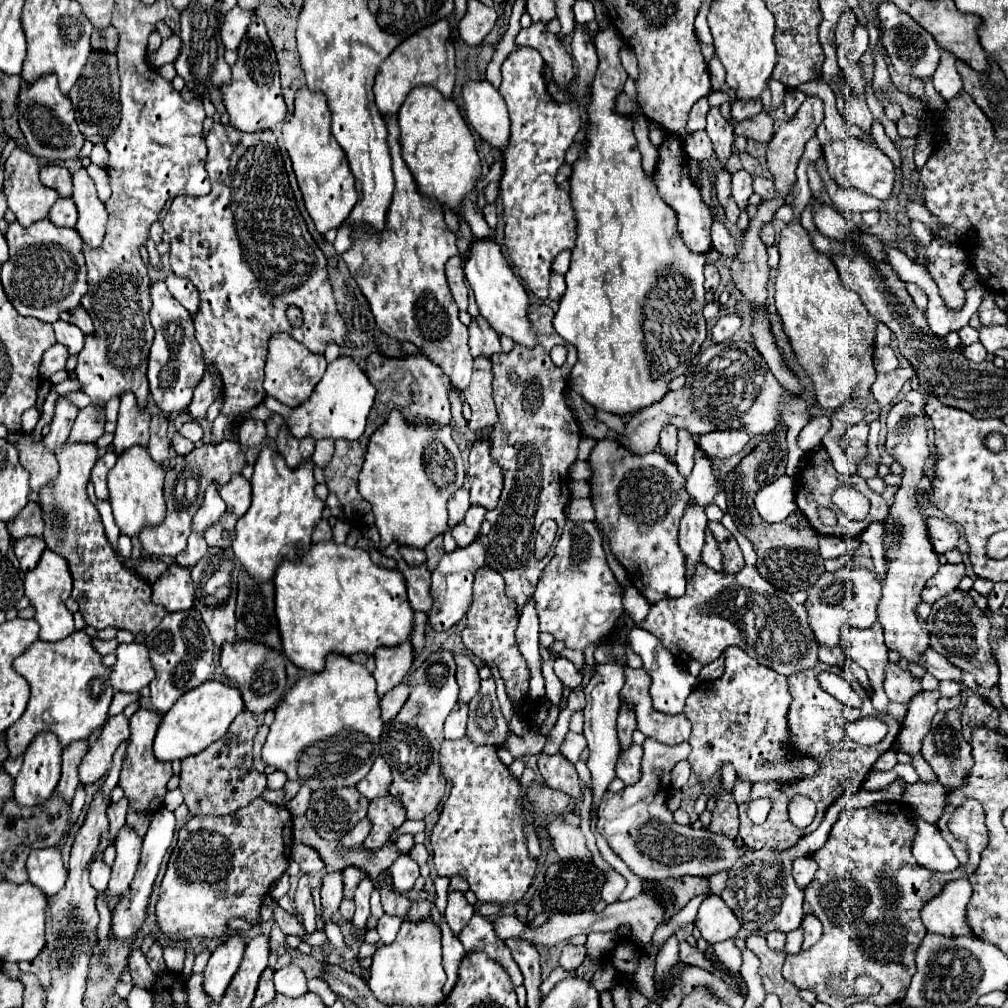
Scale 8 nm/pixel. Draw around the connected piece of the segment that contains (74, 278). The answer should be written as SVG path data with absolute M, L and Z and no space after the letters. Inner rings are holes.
M49 219L21 227L17 221L9 225L7 245L11 259L1 267L3 289L21 315L55 323L59 313L73 311L87 293L87 265L83 255L83 239L75 229L57 227Z

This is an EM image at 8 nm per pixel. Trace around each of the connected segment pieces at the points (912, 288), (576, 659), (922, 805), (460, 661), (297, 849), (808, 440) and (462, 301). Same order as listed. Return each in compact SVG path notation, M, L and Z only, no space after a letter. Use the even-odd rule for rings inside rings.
M913 283L907 285L907 291L909 291L909 295L913 297L915 305L917 305L921 311L925 311L925 309L927 309L927 295L925 295L917 285L913 285Z
M565 648L562 652L558 653L556 655L556 657L554 658L554 660L559 657L564 657L564 658L571 660L574 663L574 665L578 671L580 671L581 667L585 663L584 653L582 653L580 651L568 649L568 648Z
M913 783L905 785L903 789L903 803L913 805L925 821L937 825L943 811L945 811L945 787L931 785L931 783Z
M455 655L457 661L457 683L459 683L459 701L469 703L477 695L477 685L479 685L479 673L475 663L469 657Z
M295 843L291 849L291 857L293 861L297 861L301 865L303 873L323 873L325 871L325 863L319 857L319 853L303 843Z
M827 415L813 417L813 419L801 429L801 433L799 433L799 439L797 439L799 447L801 447L803 451L811 451L815 445L821 443L823 435L825 435L829 429L831 429L831 419L829 419Z
M455 255L447 263L447 281L453 293L453 299L461 311L467 311L469 305L469 289L465 285L465 275L463 275L463 259Z

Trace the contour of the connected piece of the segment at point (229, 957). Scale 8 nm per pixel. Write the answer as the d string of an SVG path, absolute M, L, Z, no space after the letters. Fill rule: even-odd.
M229 935L217 951L211 955L205 971L203 971L203 991L211 999L211 1003L219 1003L225 989L233 981L245 951L243 935Z

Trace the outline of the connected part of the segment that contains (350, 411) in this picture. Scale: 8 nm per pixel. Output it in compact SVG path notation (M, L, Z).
M339 357L335 363L327 365L327 371L321 383L315 387L311 399L305 401L303 405L289 409L277 403L273 397L267 397L263 405L283 415L285 423L289 425L289 433L293 433L293 437L315 437L317 441L319 439L349 439L351 441L363 435L373 399L375 399L375 387L369 383L369 379L359 369L359 365L351 357Z

